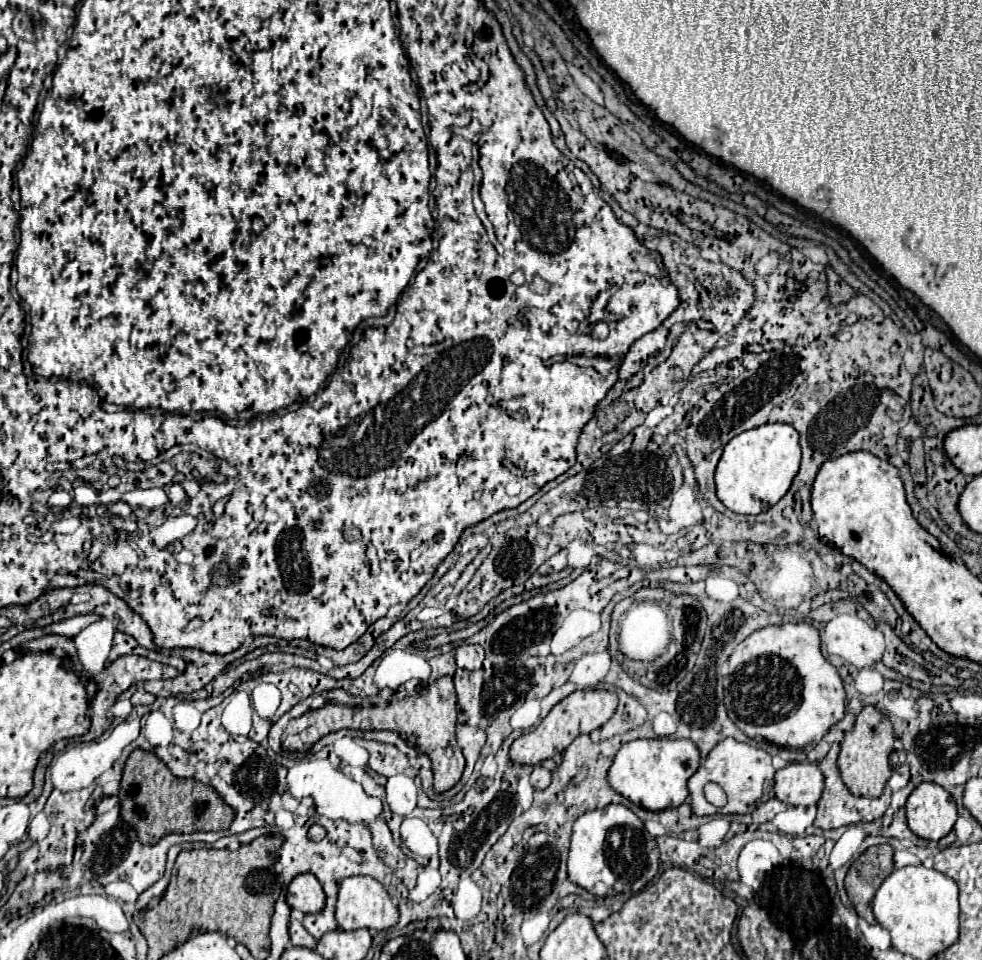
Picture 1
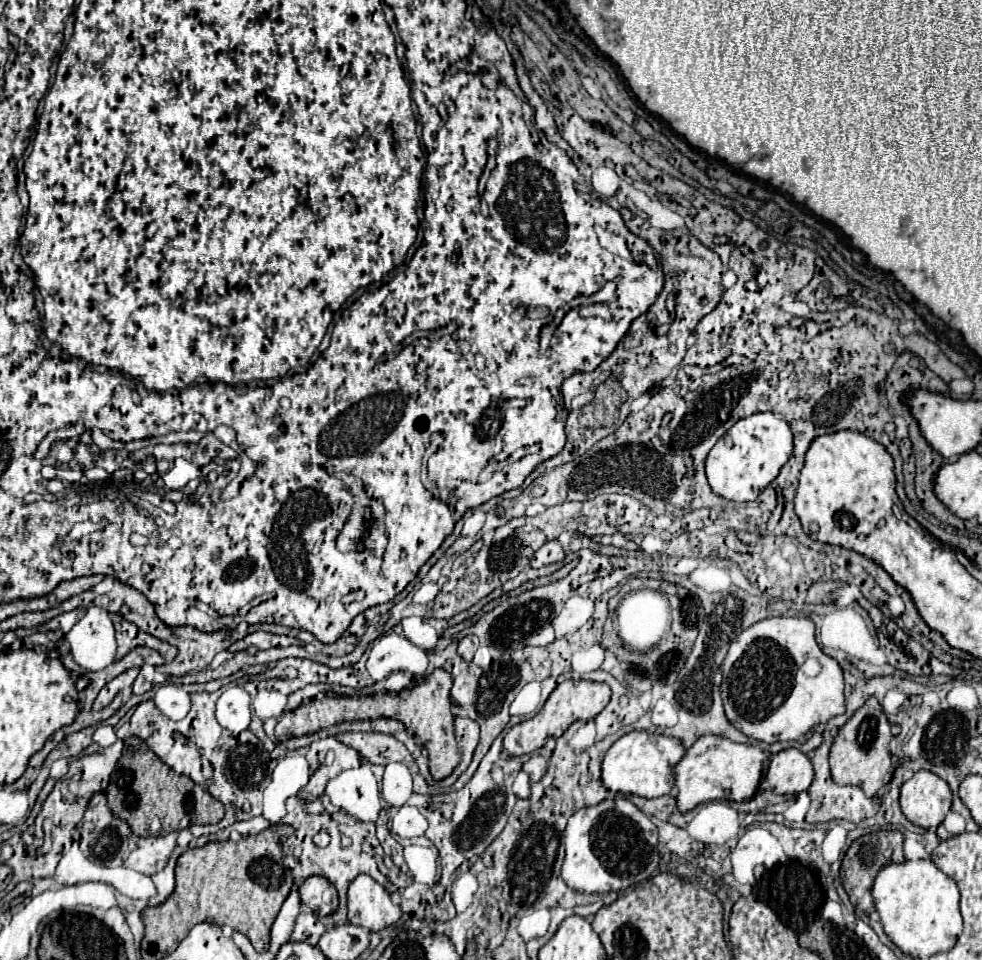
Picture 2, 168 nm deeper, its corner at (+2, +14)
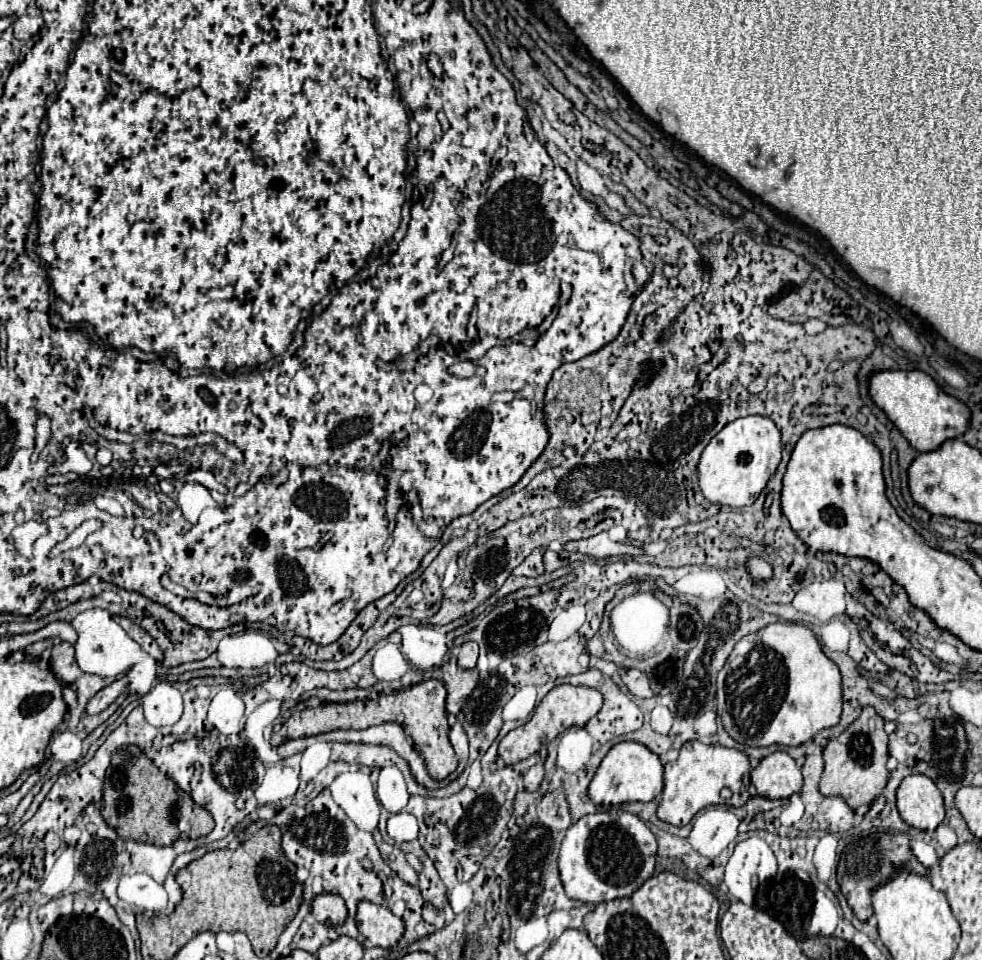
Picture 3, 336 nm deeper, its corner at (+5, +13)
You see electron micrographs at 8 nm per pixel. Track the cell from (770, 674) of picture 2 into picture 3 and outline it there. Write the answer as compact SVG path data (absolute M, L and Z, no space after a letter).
M773 623L757 633L751 633L747 637L743 637L735 649L731 651L727 663L723 665L723 669L719 671L717 675L717 713L719 713L719 719L725 727L725 731L737 741L737 743L743 743L743 745L749 745L749 747L767 747L767 745L787 745L787 747L797 747L797 745L803 745L805 741L813 739L819 731L827 729L827 727L833 727L839 723L839 717L842 713L842 685L841 685L841 673L837 669L837 665L821 651L821 645L817 643L817 637L815 633L805 627L805 625L799 625L799 623Z

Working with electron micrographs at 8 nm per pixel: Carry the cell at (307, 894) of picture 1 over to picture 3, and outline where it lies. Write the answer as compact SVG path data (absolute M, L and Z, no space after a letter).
M319 893L319 895L313 899L311 911L313 911L313 915L317 917L317 921L321 921L321 923L331 923L333 927L337 927L339 923L343 923L343 919L347 919L345 903L343 903L343 899L339 899L339 895Z

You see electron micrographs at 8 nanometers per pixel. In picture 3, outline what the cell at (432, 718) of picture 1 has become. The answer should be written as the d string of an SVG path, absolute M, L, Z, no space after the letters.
M427 679L423 683L417 683L409 689L391 693L391 695L379 695L377 699L367 701L351 701L351 703L331 703L331 705L319 705L311 709L297 711L291 715L283 727L274 732L270 743L277 747L283 741L319 735L327 731L337 729L367 729L371 725L381 725L387 721L395 721L403 727L405 735L409 735L415 743L415 749L425 759L427 771L433 779L445 779L449 773L457 769L457 755L449 743L449 725L447 725L447 713L445 713L445 687L437 679Z

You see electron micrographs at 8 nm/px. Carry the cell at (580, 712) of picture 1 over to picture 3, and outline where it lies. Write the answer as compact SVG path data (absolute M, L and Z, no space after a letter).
M559 685L559 687L553 687L543 699L541 703L537 705L533 717L509 731L501 743L499 743L499 757L505 761L505 765L513 765L513 763L519 763L523 759L527 759L529 755L537 753L543 743L551 743L559 733L563 733L567 727L583 727L603 705L603 697L599 691L595 689L589 689L589 687L573 687L573 685Z

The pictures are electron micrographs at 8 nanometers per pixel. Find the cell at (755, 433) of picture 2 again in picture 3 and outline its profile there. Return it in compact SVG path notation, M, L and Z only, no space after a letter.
M749 415L727 423L701 453L697 473L705 499L729 507L753 505L781 461L781 433L763 415Z

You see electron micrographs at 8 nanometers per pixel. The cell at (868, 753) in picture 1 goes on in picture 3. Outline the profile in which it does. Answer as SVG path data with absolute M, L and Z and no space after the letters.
M865 707L855 723L851 723L837 739L831 739L827 743L823 759L825 771L819 783L821 795L839 795L853 809L871 803L875 797L879 797L889 779L889 771L885 767L889 753L887 733L883 731L883 719L877 715L877 711L873 707Z

